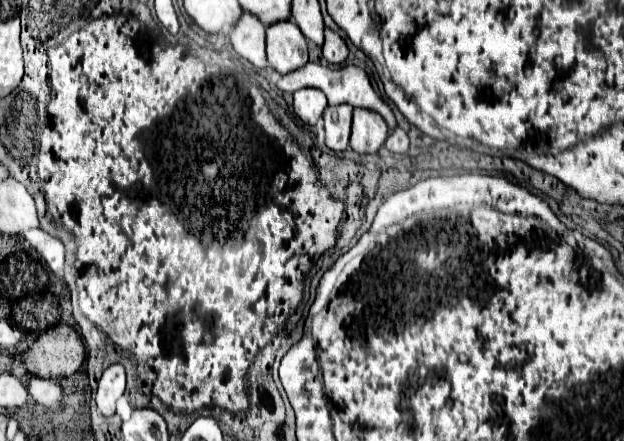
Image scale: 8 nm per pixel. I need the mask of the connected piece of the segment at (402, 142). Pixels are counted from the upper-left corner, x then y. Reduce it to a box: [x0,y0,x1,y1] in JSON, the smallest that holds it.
[385,128,409,154]

